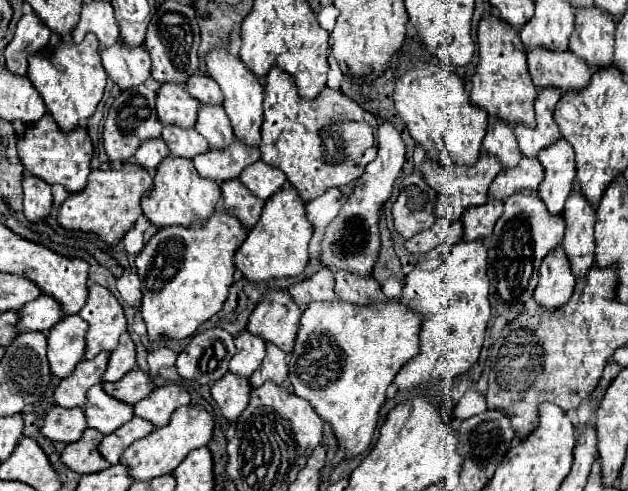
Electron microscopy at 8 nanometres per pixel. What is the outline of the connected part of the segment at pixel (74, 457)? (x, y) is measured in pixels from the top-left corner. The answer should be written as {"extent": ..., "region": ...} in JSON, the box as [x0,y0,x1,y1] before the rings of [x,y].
{"extent":[61,428,111,474],"region":[[[87,428],[85,434],[81,436],[81,440],[67,444],[65,450],[61,452],[61,460],[75,472],[79,474],[91,474],[91,472],[101,472],[105,468],[109,468],[111,464],[105,462],[105,458],[101,458],[97,446],[103,440],[103,436],[99,434],[99,430],[91,430]]]}

